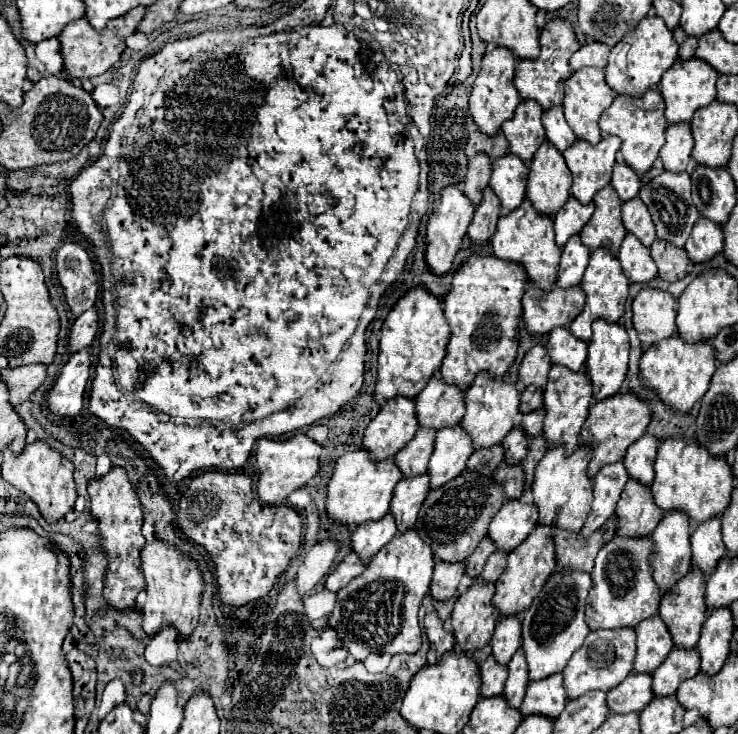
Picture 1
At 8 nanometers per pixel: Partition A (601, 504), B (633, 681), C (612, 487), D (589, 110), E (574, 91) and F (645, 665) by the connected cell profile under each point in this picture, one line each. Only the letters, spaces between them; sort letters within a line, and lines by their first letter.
A C
B
D E
F

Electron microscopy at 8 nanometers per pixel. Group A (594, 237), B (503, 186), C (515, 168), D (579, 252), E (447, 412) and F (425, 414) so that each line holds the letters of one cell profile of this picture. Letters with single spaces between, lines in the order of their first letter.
A
B C
D
E F

